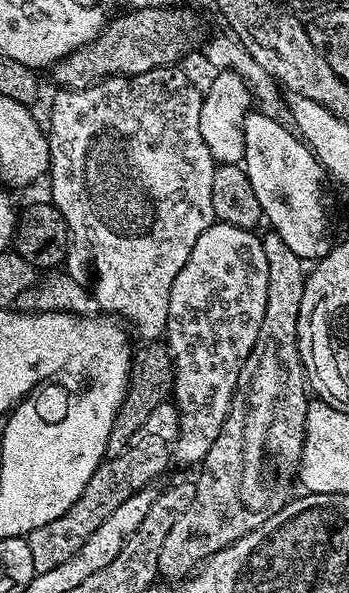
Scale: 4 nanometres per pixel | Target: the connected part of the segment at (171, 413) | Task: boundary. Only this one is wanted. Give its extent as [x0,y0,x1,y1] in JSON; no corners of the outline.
[26,401,179,574]

